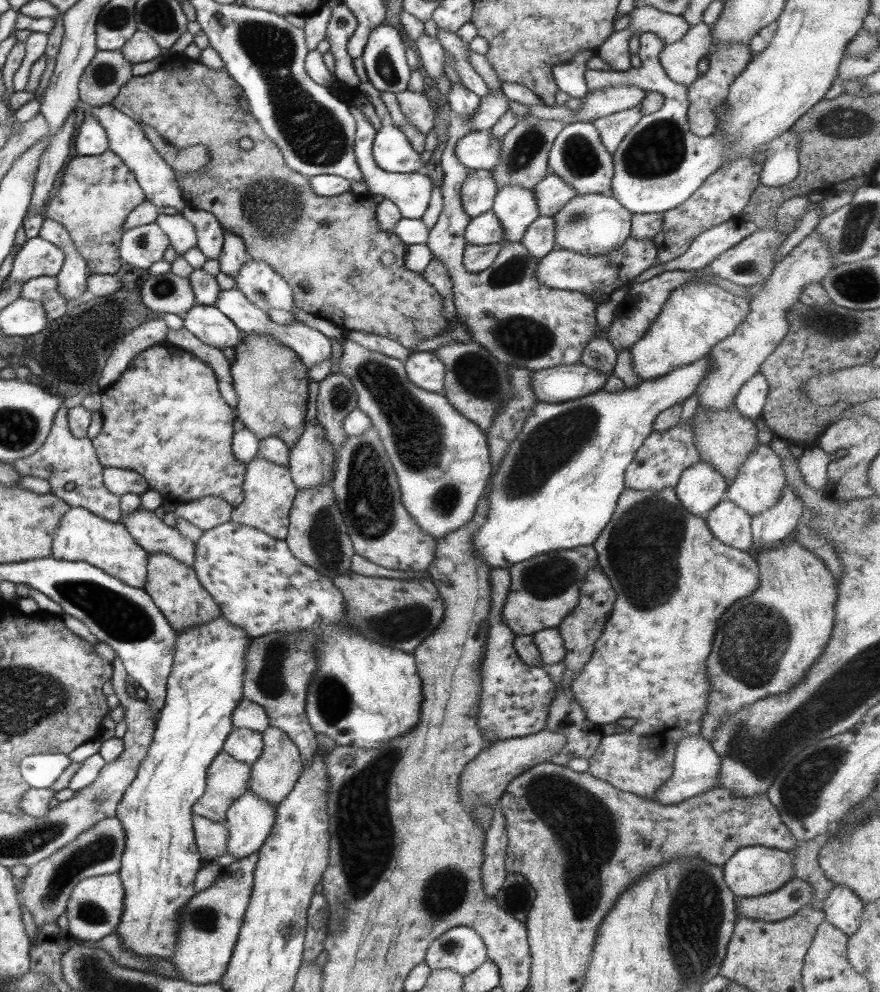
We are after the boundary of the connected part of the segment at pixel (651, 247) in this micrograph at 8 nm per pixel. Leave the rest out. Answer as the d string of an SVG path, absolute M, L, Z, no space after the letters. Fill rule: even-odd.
M629 235L621 246L602 255L577 254L570 250L553 248L538 260L535 278L543 286L555 290L575 291L589 296L595 305L601 305L609 301L609 295L613 291L622 286L629 286L635 277L653 267L655 260L656 246L652 239L637 240Z

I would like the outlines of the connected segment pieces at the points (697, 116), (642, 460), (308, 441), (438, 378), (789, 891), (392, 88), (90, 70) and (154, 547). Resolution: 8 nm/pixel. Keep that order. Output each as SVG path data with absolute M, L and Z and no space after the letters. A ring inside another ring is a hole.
M729 43L718 46L709 56L709 68L701 73L687 88L686 97L688 108L686 118L689 130L698 137L706 137L716 132L716 119L712 114L714 104L725 99L728 94L729 85L733 79L751 61L747 44Z
M690 419L684 424L678 424L661 432L652 431L645 438L643 444L635 451L634 459L624 470L624 489L633 490L661 490L674 487L681 472L699 460L697 450L693 444L692 426Z
M309 381L307 390L306 413L304 416L304 427L300 438L288 450L288 461L286 467L289 469L292 483L297 490L305 490L324 483L332 469L332 450L330 444L324 438L323 427L316 419L316 399L318 382Z
M414 351L403 363L407 378L417 388L442 393L446 373L445 365L433 353Z
M792 878L787 885L769 894L739 898L736 912L763 922L777 922L793 916L803 906L807 906L813 897L809 884Z
M380 24L369 34L360 58L367 75L367 81L375 90L394 95L407 90L407 80L409 80L411 69L406 64L405 51L406 46L401 41L399 33L391 26Z
M97 49L78 82L78 100L91 106L109 105L119 89L132 77L131 64L126 62L120 51Z
M142 507L138 508L133 514L122 514L120 523L125 525L133 541L148 555L160 552L168 554L171 558L177 559L181 564L192 568L194 561L195 543L187 540L185 536L175 528L165 525L160 518L154 515L154 511L147 511Z

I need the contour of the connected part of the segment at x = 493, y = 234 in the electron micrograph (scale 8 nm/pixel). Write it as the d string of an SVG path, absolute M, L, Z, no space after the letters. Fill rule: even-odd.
M489 209L469 219L464 232L464 242L470 245L497 244L504 238L504 230L498 218Z

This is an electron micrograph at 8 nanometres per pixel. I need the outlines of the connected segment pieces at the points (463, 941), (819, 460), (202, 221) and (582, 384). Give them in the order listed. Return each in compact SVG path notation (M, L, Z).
M454 926L434 938L427 947L424 963L429 970L449 969L467 976L487 960L481 937L468 926Z
M813 446L804 450L797 462L803 482L821 493L826 481L828 456L819 447Z
M185 207L181 214L194 226L196 246L207 260L217 260L222 249L223 230L216 218L204 210Z
M580 363L533 370L530 374L533 396L545 403L560 404L593 395L603 390L605 381L603 373Z

